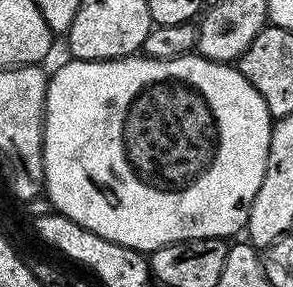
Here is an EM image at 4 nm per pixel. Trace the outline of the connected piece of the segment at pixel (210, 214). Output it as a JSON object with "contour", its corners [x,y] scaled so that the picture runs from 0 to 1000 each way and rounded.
{"contour":[[[666,181],[642,185],[628,199],[597,199],[594,206],[526,206],[488,192],[454,192],[444,199],[403,199],[392,213],[263,213],[232,206],[232,216],[208,233],[188,258],[184,251],[164,272],[164,314],[157,317],[157,359],[150,362],[150,655],[147,669],[164,672],[164,700],[181,732],[294,791],[294,805],[321,805],[321,819],[348,819],[348,833],[375,833],[416,861],[471,868],[495,889],[515,889],[532,868],[549,868],[556,854],[590,854],[601,840],[642,840],[676,833],[679,826],[758,826],[792,833],[809,822],[805,808],[829,801],[846,777],[846,739],[867,707],[867,679],[881,679],[881,652],[894,652],[894,610],[908,610],[908,554],[922,526],[922,470],[935,415],[915,394],[908,359],[881,317],[829,261],[819,258],[816,237],[758,213],[720,213],[700,199],[672,192]]]}

